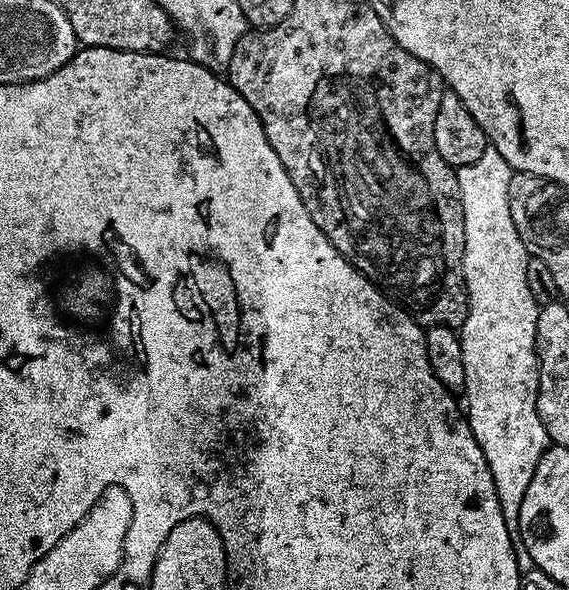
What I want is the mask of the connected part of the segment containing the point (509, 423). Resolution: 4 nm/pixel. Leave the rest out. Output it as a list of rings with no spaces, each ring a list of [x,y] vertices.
[[[487,146],[485,153],[473,165],[465,165],[458,168],[459,176],[459,199],[463,202],[463,220],[465,221],[465,253],[463,254],[463,286],[467,288],[467,316],[461,328],[459,340],[461,349],[465,357],[465,414],[467,424],[471,426],[473,437],[477,437],[477,445],[481,445],[481,453],[485,453],[485,461],[489,465],[489,473],[493,473],[493,485],[497,489],[497,501],[501,501],[501,513],[505,517],[505,525],[509,529],[509,537],[512,539],[511,544],[517,557],[517,569],[522,573],[525,571],[536,570],[533,557],[529,557],[529,549],[525,541],[518,539],[519,522],[521,521],[521,501],[525,501],[525,492],[529,490],[529,481],[533,481],[533,473],[537,473],[537,461],[546,453],[549,440],[547,430],[537,413],[537,397],[539,396],[539,357],[535,354],[535,334],[537,333],[537,317],[539,316],[539,304],[536,303],[533,293],[529,293],[529,281],[527,280],[527,261],[528,254],[521,237],[517,237],[517,229],[513,225],[513,217],[509,213],[509,181],[513,174],[513,169],[497,153],[497,149]]]

